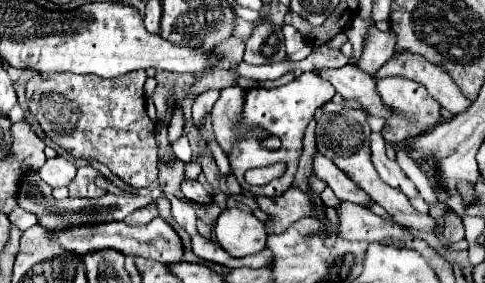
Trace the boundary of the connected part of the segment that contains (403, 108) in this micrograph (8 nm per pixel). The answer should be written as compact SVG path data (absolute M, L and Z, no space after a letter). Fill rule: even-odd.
M384 77L376 81L376 89L388 107L408 115L408 123L386 123L384 139L400 143L408 135L420 135L440 119L440 105L416 81L404 77Z

